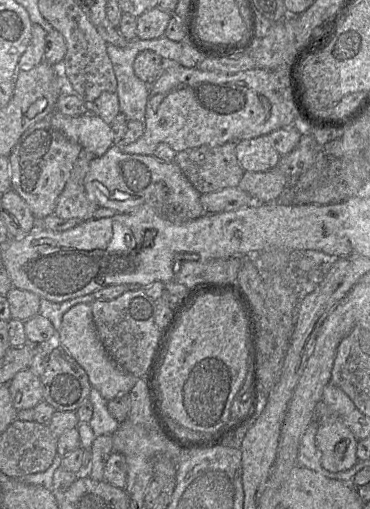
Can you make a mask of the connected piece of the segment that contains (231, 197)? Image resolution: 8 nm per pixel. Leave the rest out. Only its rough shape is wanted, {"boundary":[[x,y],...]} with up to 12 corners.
{"boundary":[[238,186],[201,194],[206,213],[256,205]]}

